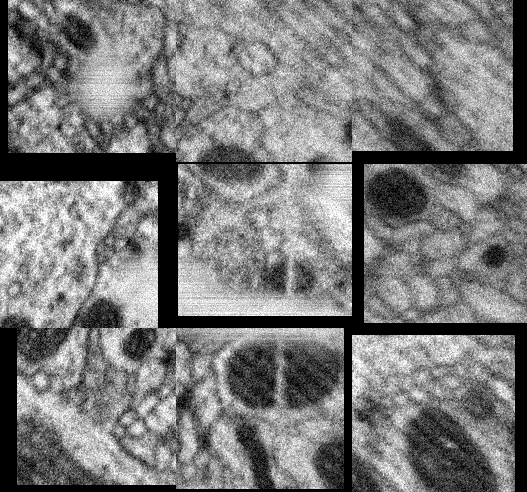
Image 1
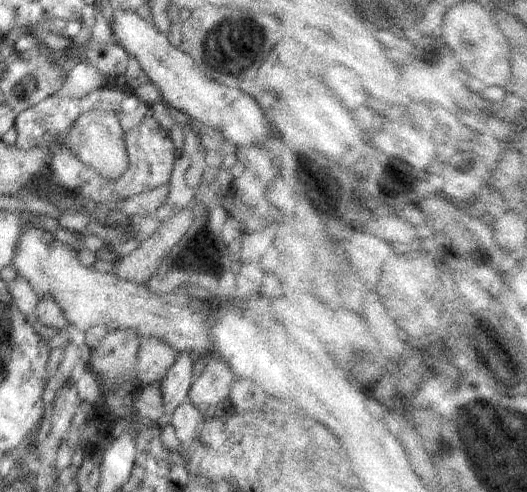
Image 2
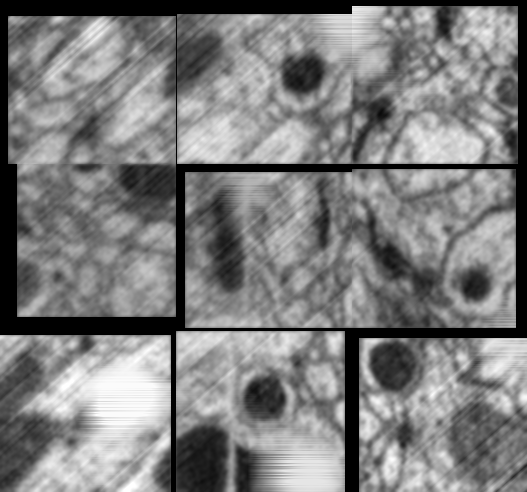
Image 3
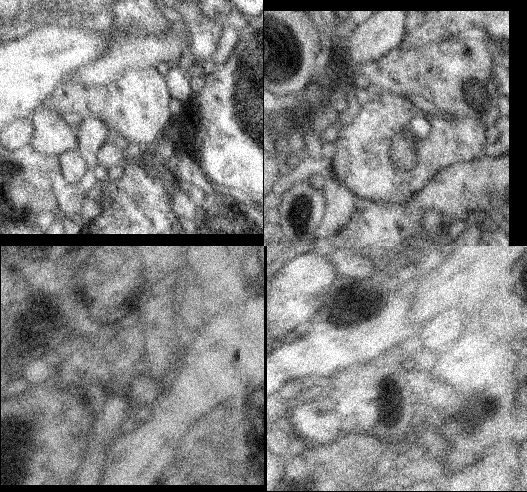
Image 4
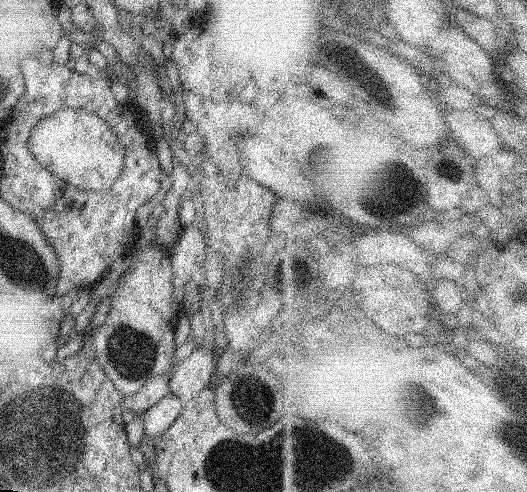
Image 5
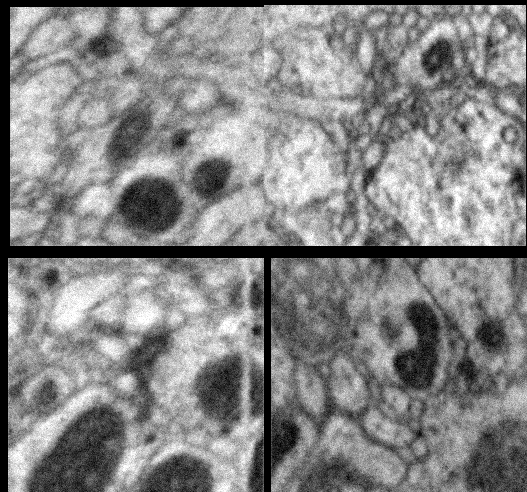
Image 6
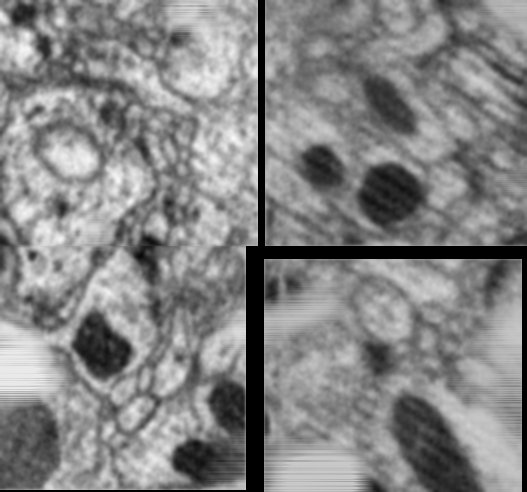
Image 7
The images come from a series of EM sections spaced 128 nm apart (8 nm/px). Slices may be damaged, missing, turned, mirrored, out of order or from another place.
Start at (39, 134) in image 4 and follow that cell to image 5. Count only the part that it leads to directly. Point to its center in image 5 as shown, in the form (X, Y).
(186, 379)

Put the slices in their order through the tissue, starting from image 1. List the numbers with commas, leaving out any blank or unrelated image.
1, 6, 7, 5, 3, 2, 4

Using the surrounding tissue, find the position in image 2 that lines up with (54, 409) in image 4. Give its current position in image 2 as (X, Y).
(473, 417)

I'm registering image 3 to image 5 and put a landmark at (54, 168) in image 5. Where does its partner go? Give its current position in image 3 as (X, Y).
(461, 173)

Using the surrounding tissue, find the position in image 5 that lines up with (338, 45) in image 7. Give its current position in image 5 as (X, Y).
(337, 46)

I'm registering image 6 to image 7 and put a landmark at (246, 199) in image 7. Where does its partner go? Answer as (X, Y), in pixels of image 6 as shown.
(273, 203)

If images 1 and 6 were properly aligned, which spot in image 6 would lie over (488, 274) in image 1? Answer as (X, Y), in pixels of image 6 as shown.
(58, 291)

